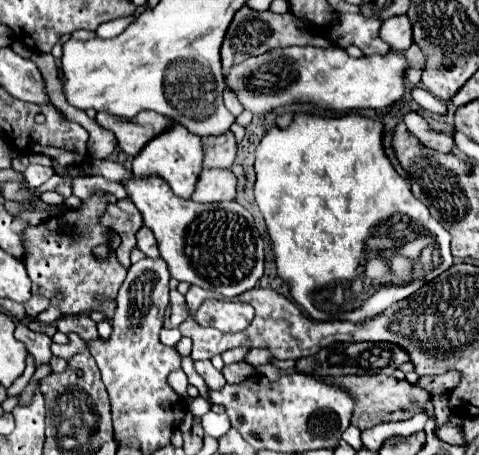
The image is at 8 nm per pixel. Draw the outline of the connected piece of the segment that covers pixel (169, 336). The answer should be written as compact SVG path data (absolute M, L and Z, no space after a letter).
M163 328L160 332L160 341L170 347L175 347L180 338L182 337L179 329L165 329Z

